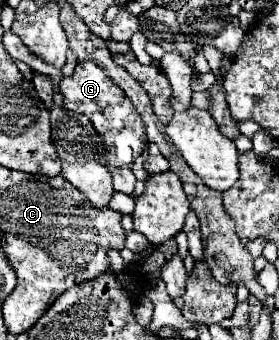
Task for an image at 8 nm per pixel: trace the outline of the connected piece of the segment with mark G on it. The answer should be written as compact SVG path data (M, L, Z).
M79 62L75 72L59 82L59 90L63 94L63 108L85 114L91 124L95 126L97 134L103 140L105 146L105 166L113 176L113 184L117 192L131 194L135 186L135 176L131 174L131 166L135 162L135 156L139 156L147 146L147 136L143 128L143 120L131 100L127 100L125 92L111 82L111 78L91 62Z

